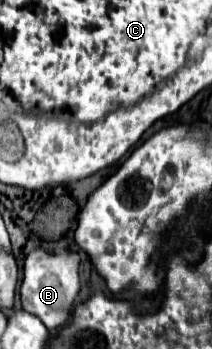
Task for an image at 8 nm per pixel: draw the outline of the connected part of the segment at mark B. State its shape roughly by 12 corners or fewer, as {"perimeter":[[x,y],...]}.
{"perimeter":[[30,252],[22,308],[62,328],[80,294],[76,252]]}

